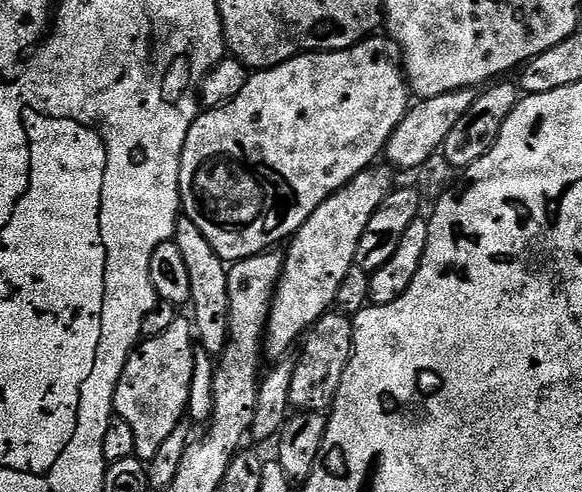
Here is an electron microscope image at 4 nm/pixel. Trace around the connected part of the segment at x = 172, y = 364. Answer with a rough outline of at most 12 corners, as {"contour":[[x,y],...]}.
{"contour":[[176,317],[125,361],[113,411],[150,461],[184,422],[197,340]]}

